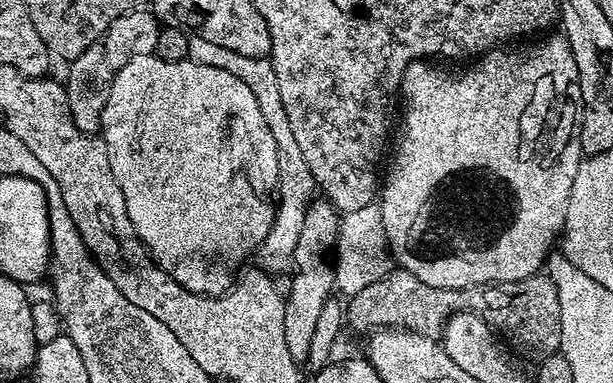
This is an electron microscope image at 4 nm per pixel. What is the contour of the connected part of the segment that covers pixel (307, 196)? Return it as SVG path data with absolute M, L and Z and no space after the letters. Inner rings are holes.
M191 36L188 43L188 58L208 67L220 67L220 71L232 71L236 79L244 79L244 83L252 87L252 95L256 95L256 103L260 103L260 109L265 110L265 123L274 130L278 141L280 207L266 237L254 250L252 261L257 268L271 275L289 274L296 255L296 242L300 239L300 231L304 231L304 219L315 196L316 186L308 171L308 163L304 163L304 155L301 154L300 146L296 144L296 138L292 135L288 114L285 113L284 103L280 100L280 87L276 87L276 75L269 60L238 55L236 51L228 51L228 47L220 47L217 43L208 43L208 39L195 36Z

